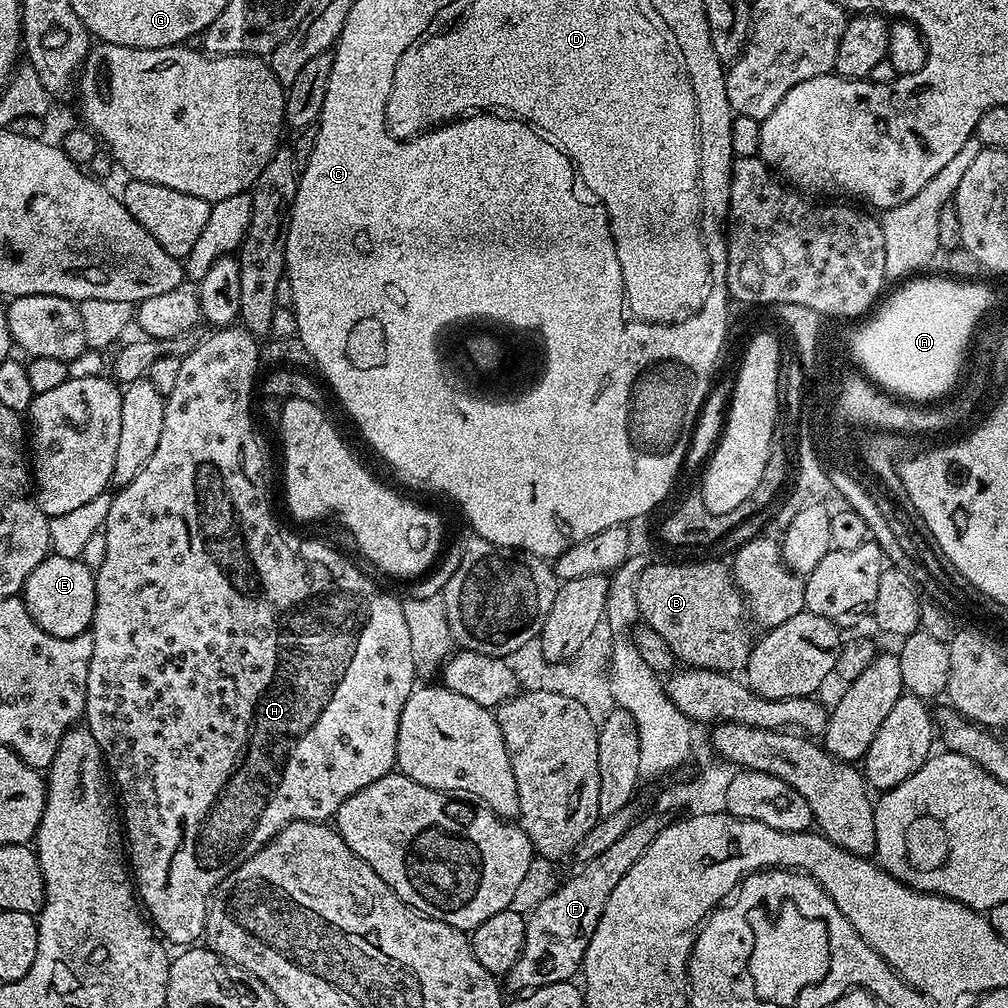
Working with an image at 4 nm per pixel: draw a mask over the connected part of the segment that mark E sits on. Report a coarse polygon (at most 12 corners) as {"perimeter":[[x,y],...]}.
{"perimeter":[[49,554],[24,583],[30,618],[54,638],[89,631],[96,577]]}

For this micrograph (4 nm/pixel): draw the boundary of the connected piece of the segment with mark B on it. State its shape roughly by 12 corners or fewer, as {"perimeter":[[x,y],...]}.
{"perimeter":[[650,562],[639,619],[681,665],[747,665],[745,597],[727,563]]}

